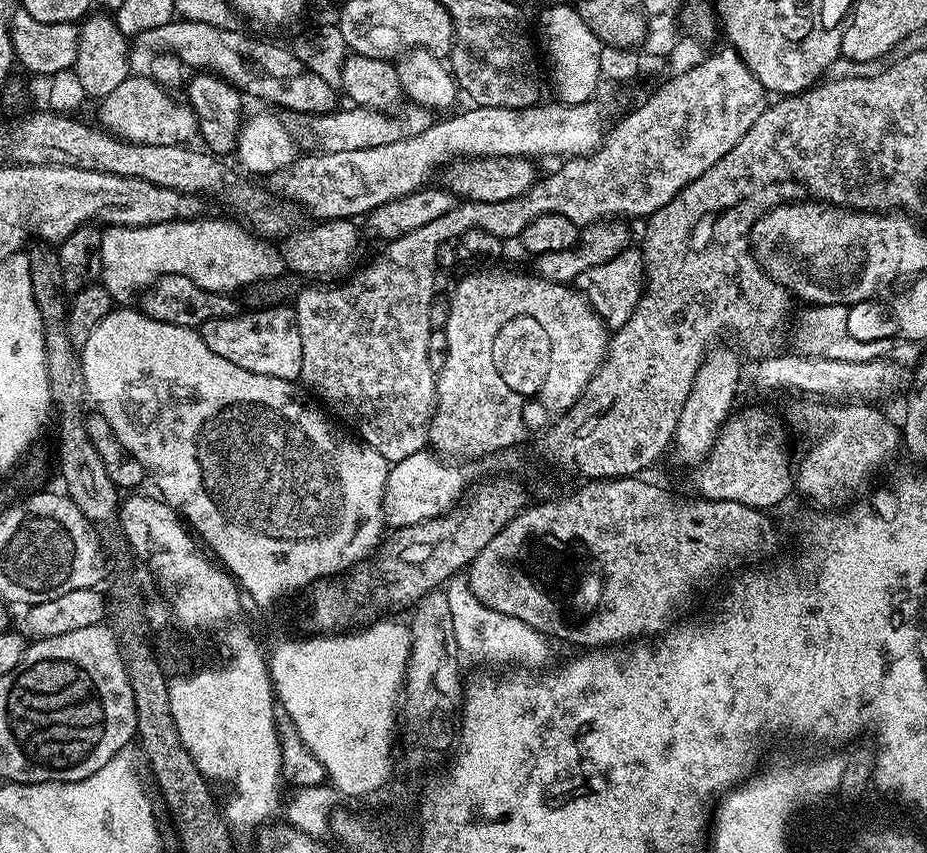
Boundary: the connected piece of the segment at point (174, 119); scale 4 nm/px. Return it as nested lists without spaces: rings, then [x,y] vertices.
[[[142,73],[136,75],[130,74],[126,79],[118,84],[117,89],[107,93],[99,104],[98,110],[99,125],[106,129],[109,133],[119,136],[121,139],[129,140],[132,143],[152,145],[152,146],[174,146],[189,145],[193,143],[199,135],[199,120],[185,101],[172,98],[159,84],[159,81],[151,76]]]

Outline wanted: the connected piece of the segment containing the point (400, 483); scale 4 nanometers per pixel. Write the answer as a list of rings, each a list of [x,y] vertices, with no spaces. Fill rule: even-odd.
[[[428,450],[395,461],[389,467],[388,477],[384,483],[385,525],[389,529],[401,528],[447,512],[465,495],[469,487],[468,472],[460,464],[463,463],[449,462]]]

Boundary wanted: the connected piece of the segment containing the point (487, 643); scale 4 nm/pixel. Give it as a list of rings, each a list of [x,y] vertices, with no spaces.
[[[452,578],[443,589],[450,604],[454,642],[459,655],[472,664],[525,664],[528,668],[543,669],[548,660],[548,644],[541,633],[535,632],[526,622],[510,618],[498,610],[492,610],[478,600],[470,590],[467,579]]]

